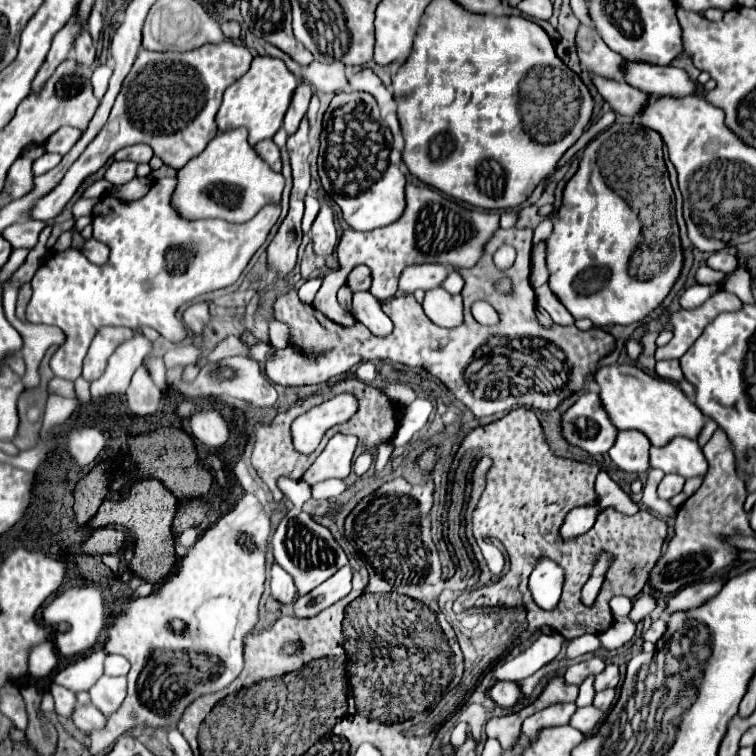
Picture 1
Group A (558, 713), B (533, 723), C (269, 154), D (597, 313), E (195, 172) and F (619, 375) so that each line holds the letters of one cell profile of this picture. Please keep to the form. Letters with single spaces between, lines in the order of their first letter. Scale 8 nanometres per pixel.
A B
C
D
E
F

